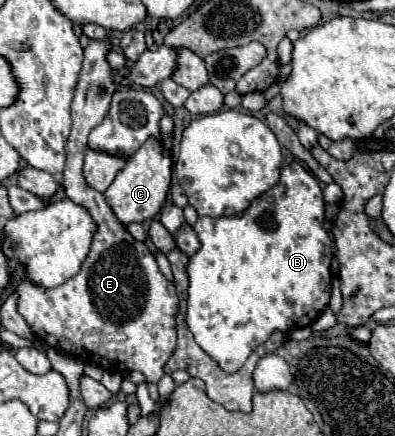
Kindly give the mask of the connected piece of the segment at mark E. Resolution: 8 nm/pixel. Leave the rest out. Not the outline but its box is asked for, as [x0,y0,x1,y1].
[18,42,180,382]

